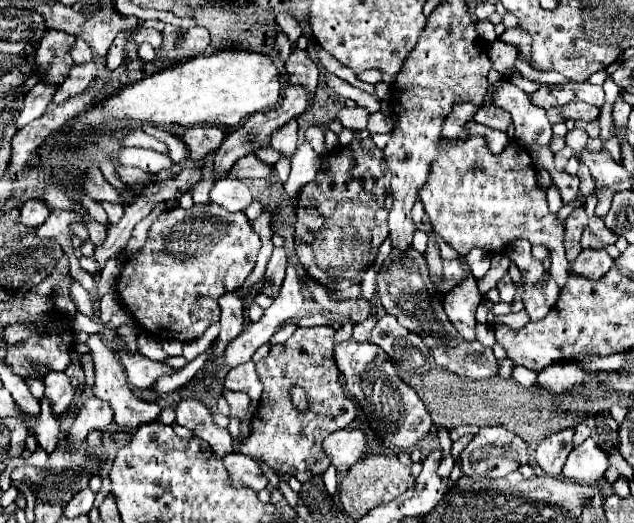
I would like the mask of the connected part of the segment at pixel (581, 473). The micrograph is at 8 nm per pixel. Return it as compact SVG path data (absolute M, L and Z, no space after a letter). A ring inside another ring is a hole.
M587 438L581 446L573 448L563 466L563 474L591 484L599 482L603 478L603 472L609 468L609 456L611 454L601 448L601 444Z

